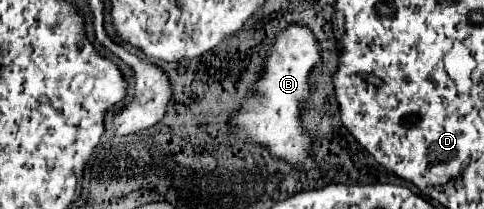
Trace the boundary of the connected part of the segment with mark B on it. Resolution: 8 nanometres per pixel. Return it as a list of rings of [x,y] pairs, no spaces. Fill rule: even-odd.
[[[291,24],[285,32],[281,32],[277,36],[277,42],[271,50],[271,54],[265,58],[265,64],[263,64],[263,76],[261,80],[257,82],[255,86],[255,92],[243,102],[243,110],[235,116],[233,120],[233,126],[239,128],[241,132],[237,134],[247,134],[251,136],[255,142],[259,142],[261,146],[265,146],[273,156],[279,156],[283,158],[285,162],[293,164],[295,168],[299,170],[309,170],[313,168],[313,160],[309,158],[309,150],[311,150],[311,144],[313,144],[313,138],[303,130],[301,126],[301,118],[299,118],[299,110],[303,106],[305,100],[309,100],[311,96],[311,90],[309,90],[309,72],[311,68],[319,62],[321,54],[319,54],[319,44],[315,42],[315,36],[313,32],[307,28],[307,26],[301,26],[301,24]]]

